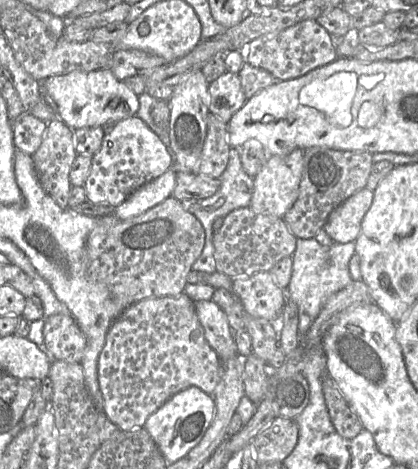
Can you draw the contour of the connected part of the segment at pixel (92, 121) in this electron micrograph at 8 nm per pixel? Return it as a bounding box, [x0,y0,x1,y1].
[42,68,139,130]

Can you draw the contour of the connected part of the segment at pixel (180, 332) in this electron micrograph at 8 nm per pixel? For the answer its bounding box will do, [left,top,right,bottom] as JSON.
[97,292,221,431]

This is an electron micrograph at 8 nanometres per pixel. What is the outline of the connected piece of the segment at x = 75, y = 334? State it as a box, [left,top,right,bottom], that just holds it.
[44,314,87,363]

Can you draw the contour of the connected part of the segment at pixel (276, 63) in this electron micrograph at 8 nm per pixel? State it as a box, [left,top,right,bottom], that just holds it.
[240,19,338,81]

